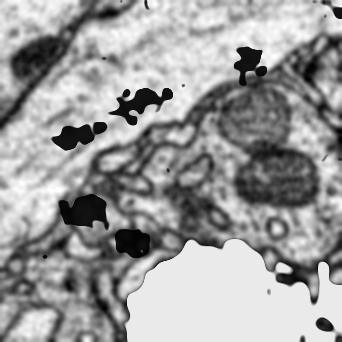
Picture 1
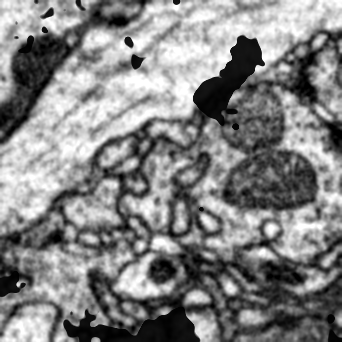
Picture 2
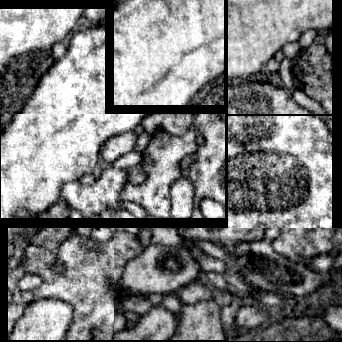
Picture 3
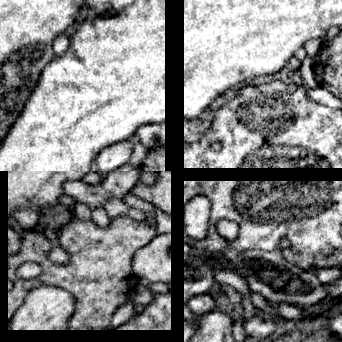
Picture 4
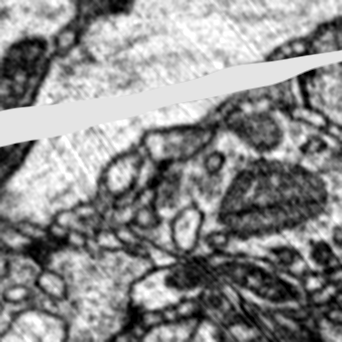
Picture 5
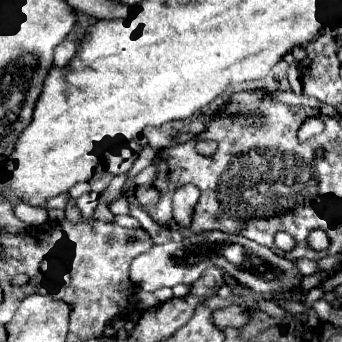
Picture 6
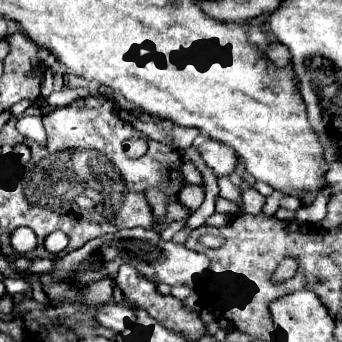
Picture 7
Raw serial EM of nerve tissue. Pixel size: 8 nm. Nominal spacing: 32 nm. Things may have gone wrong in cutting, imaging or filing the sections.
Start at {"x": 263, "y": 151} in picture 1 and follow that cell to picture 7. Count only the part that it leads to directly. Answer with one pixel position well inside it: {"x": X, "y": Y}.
{"x": 81, "y": 182}

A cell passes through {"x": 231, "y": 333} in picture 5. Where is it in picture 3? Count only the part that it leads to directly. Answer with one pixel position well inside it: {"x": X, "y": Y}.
{"x": 251, "y": 317}

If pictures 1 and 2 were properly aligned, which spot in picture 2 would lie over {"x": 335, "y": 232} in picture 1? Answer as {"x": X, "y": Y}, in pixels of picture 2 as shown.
{"x": 333, "y": 231}

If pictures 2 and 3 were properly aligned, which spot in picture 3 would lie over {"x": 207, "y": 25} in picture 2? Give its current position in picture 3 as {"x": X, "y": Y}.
{"x": 205, "y": 17}

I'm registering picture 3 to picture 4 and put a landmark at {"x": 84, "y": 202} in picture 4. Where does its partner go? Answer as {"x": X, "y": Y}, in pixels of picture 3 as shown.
{"x": 77, "y": 204}

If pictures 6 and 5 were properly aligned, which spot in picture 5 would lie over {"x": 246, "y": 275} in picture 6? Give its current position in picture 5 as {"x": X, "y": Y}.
{"x": 248, "y": 291}

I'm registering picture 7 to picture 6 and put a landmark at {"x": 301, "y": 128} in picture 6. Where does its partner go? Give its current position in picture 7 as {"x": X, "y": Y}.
{"x": 40, "y": 128}

